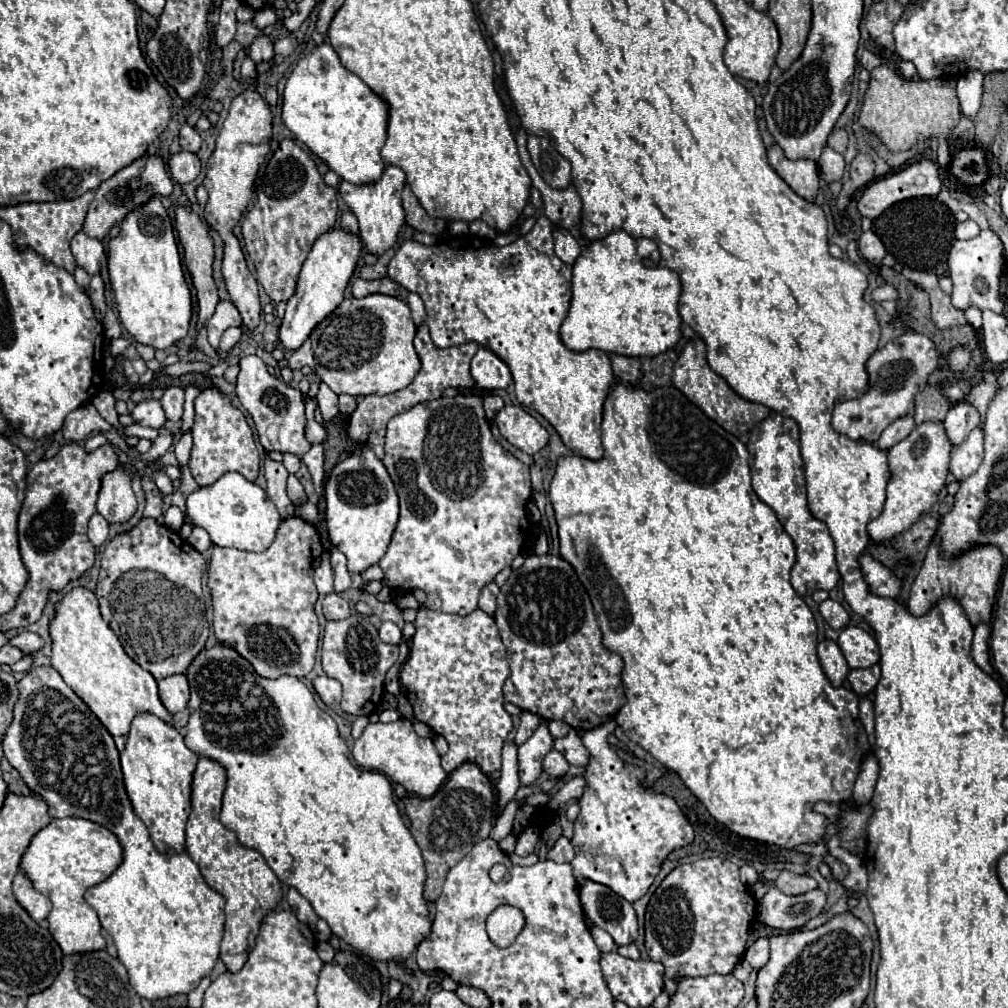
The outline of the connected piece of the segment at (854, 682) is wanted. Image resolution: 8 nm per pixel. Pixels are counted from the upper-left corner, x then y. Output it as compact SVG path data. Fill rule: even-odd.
M864 668L864 670L850 670L848 682L858 696L866 696L868 692L872 692L876 688L878 678L872 668Z

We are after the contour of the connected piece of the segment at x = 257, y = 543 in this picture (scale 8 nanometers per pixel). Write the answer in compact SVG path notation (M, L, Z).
M226 472L214 484L194 490L186 498L186 514L194 526L200 526L210 534L214 544L250 552L266 550L282 522L274 502L266 496L266 492L238 472Z

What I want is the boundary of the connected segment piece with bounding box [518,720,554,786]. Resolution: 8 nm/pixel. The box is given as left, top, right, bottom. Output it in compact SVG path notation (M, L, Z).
M542 720L538 730L518 746L518 776L522 786L530 786L538 780L538 776L542 774L542 758L552 750L552 744L554 738L546 728L546 720Z

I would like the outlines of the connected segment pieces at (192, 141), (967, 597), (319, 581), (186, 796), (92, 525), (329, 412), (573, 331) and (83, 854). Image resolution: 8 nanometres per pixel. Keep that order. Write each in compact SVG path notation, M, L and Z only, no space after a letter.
M184 124L180 128L180 146L182 146L182 150L196 154L200 150L200 142L202 140L200 140L200 134L196 132L196 128L192 128L190 124Z
M932 542L928 548L928 554L924 558L924 564L912 584L912 592L908 598L908 612L914 616L928 614L944 596L950 596L956 602L960 602L960 606L972 626L976 626L978 622L990 624L996 590L998 590L998 582L1000 582L1004 564L1006 562L1004 562L1002 552L990 544L976 546L976 548L960 554L958 558L946 560L940 556L940 546L936 542Z
M327 550L322 553L320 565L314 571L314 582L320 596L326 596L326 594L330 594L334 590L332 588L332 566Z
M150 712L136 714L124 750L120 752L124 786L138 818L148 826L158 852L184 852L184 826L190 814L190 784L198 756L184 744L182 734Z
M94 514L90 520L88 520L88 538L94 546L102 546L108 538L108 522L100 516L100 514Z
M320 382L320 390L318 390L318 408L322 412L324 422L334 420L338 414L338 394L334 394L324 382Z
M616 230L606 238L582 246L582 252L572 266L570 310L560 326L560 338L570 350L582 352L596 348L622 356L656 356L678 342L682 336L682 318L678 314L678 300L682 294L680 278L670 268L646 268L642 260L654 252L658 252L658 246L652 240L636 240L624 230Z
M84 818L52 820L30 840L26 852L22 854L20 868L32 886L52 900L52 912L48 916L50 932L64 954L106 948L100 934L98 914L86 904L84 892L106 880L120 862L122 846L118 838L108 828Z

